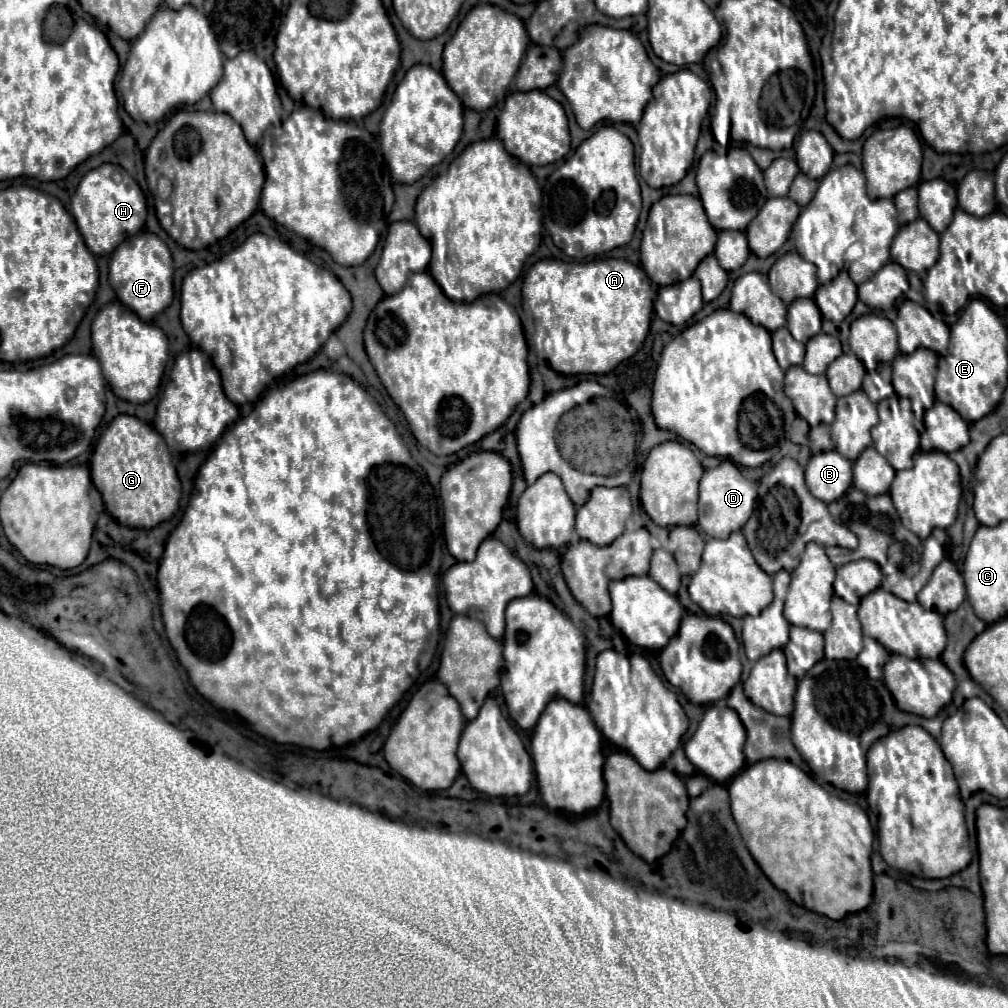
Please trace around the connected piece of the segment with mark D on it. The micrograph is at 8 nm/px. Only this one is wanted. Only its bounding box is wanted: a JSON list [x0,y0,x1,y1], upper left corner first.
[698,460,756,540]

